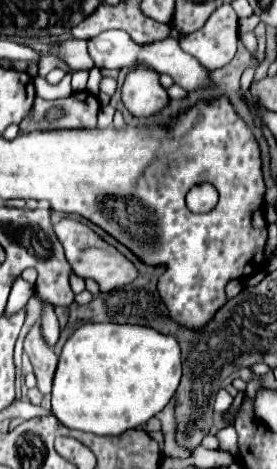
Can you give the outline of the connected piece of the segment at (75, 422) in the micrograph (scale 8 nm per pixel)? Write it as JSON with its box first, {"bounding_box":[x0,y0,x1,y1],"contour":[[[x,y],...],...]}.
{"bounding_box":[52,323,182,435],"contour":[[[86,323],[64,343],[52,387],[52,413],[70,429],[94,435],[122,435],[158,415],[178,389],[182,357],[178,341],[142,325]]]}

